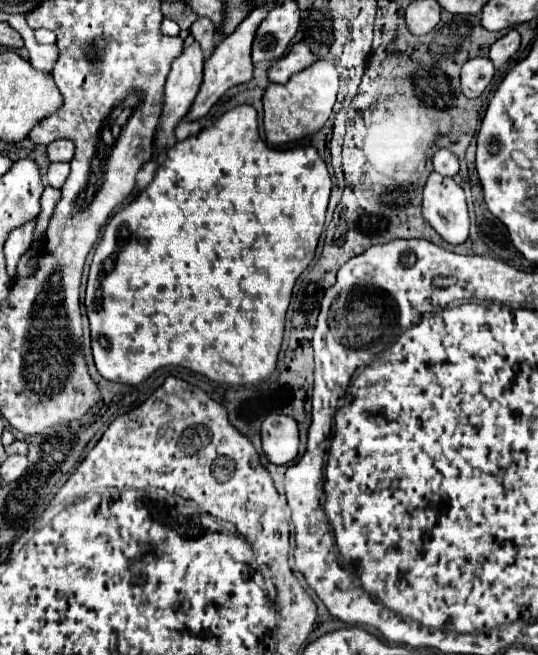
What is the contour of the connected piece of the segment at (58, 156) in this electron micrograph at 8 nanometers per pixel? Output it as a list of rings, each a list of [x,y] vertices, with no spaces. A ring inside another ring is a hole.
[[[56,139],[48,145],[50,161],[72,161],[74,143],[70,139]]]

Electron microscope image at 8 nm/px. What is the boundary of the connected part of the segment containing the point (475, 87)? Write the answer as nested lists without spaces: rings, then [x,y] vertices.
[[[476,57],[476,59],[468,59],[462,67],[462,93],[470,99],[476,99],[482,95],[482,91],[486,89],[486,85],[492,81],[494,77],[494,65],[488,57]]]

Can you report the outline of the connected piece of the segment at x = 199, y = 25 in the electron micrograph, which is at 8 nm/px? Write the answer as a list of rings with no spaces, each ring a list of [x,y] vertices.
[[[198,17],[192,27],[190,27],[192,35],[196,37],[196,41],[200,43],[202,51],[206,55],[212,55],[214,49],[216,49],[216,43],[214,43],[214,35],[216,35],[216,27],[214,23],[208,19],[208,17]]]

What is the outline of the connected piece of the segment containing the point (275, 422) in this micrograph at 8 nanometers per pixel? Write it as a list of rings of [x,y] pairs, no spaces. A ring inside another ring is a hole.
[[[268,415],[262,423],[262,451],[268,463],[288,465],[298,455],[298,427],[288,415]]]

